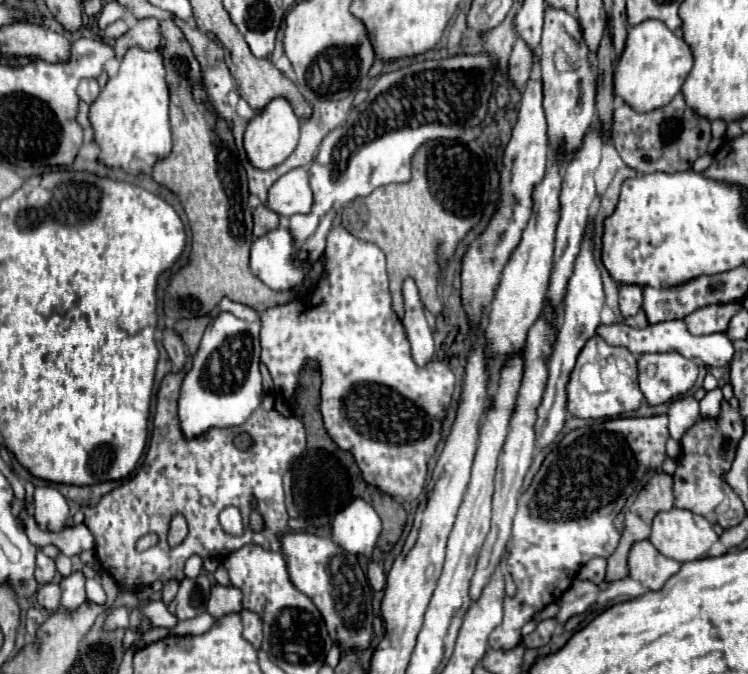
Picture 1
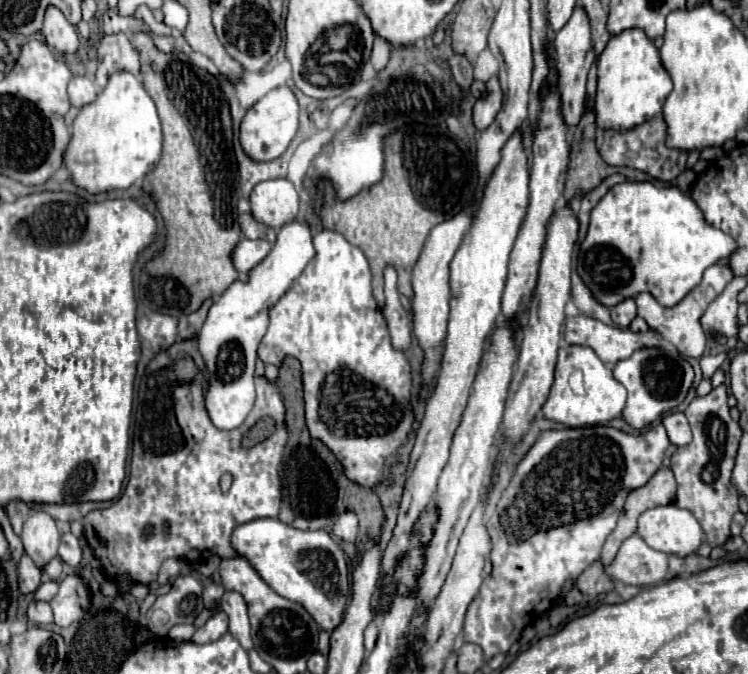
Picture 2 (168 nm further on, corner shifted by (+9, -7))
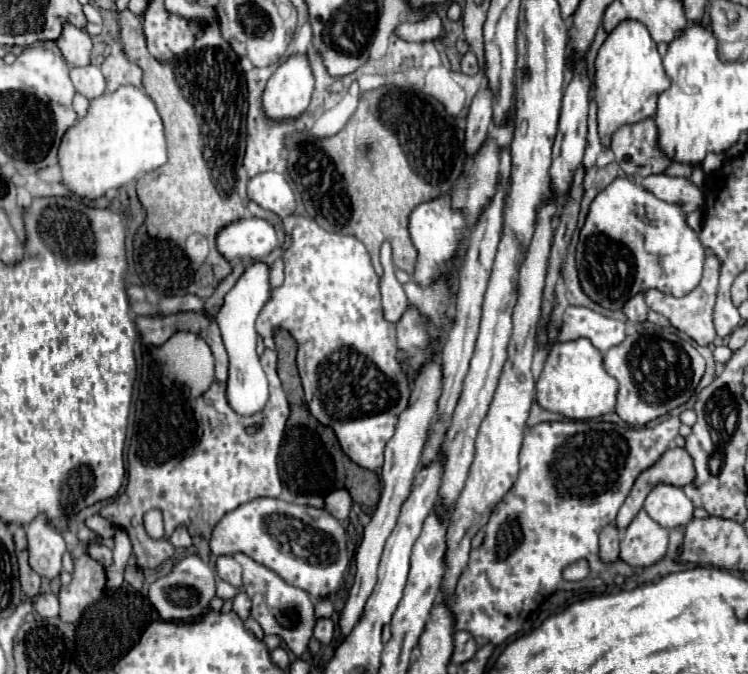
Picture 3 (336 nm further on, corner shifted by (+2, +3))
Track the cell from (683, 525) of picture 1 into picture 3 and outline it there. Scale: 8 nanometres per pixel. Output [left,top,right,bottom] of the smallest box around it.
[643,485,693,529]

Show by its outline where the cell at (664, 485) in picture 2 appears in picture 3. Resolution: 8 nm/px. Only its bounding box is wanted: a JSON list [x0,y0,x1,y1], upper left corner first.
[615,447,695,529]

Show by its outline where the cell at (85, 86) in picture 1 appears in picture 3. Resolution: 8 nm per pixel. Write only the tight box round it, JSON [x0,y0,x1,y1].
[69,65,105,99]

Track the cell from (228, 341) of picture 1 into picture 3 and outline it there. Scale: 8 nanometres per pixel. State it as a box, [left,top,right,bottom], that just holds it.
[215,263,269,415]

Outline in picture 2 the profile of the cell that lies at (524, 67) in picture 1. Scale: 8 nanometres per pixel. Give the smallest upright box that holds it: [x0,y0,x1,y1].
[474,75,502,129]

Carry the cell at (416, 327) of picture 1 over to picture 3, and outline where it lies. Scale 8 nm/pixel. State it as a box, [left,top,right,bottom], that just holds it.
[381,241,409,323]

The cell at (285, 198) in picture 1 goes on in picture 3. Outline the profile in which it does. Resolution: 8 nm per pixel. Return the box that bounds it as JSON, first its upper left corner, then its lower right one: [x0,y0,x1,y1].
[247,171,295,217]

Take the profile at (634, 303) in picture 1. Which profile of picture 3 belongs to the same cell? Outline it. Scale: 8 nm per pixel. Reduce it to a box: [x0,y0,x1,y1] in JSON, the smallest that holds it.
[623,293,649,323]

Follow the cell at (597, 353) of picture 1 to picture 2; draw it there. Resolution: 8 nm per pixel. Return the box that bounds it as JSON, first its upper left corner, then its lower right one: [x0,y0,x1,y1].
[542,345,626,427]

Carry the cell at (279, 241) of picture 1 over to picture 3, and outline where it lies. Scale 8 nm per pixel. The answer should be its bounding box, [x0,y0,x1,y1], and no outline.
[217,217,277,259]

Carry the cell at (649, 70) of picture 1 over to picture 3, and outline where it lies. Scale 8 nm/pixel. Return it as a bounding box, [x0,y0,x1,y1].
[595,21,669,149]

